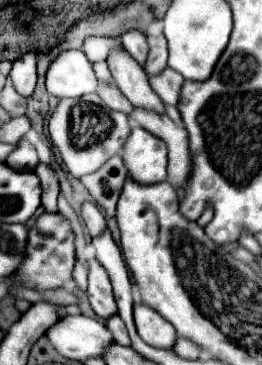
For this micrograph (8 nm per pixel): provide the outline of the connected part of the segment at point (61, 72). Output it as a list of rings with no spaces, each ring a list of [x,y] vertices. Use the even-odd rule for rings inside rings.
[[[80,50],[60,52],[46,74],[46,88],[56,98],[82,98],[96,92],[96,76],[86,54]]]

